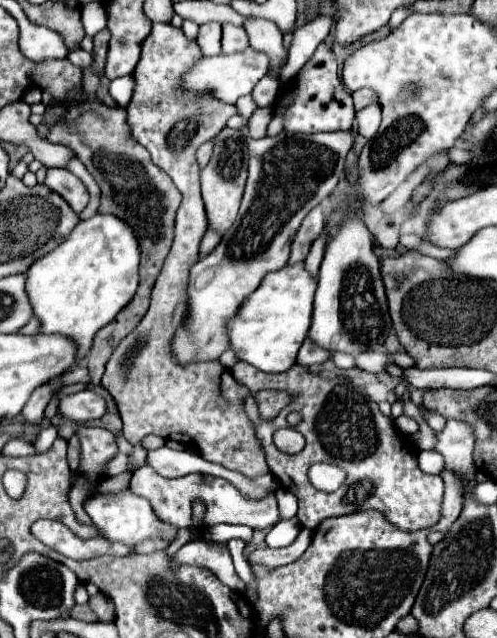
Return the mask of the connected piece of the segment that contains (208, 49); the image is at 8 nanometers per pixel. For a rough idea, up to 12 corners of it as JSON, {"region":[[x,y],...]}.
{"region":[[202,24],[198,40],[204,56],[220,54],[222,28]]}

